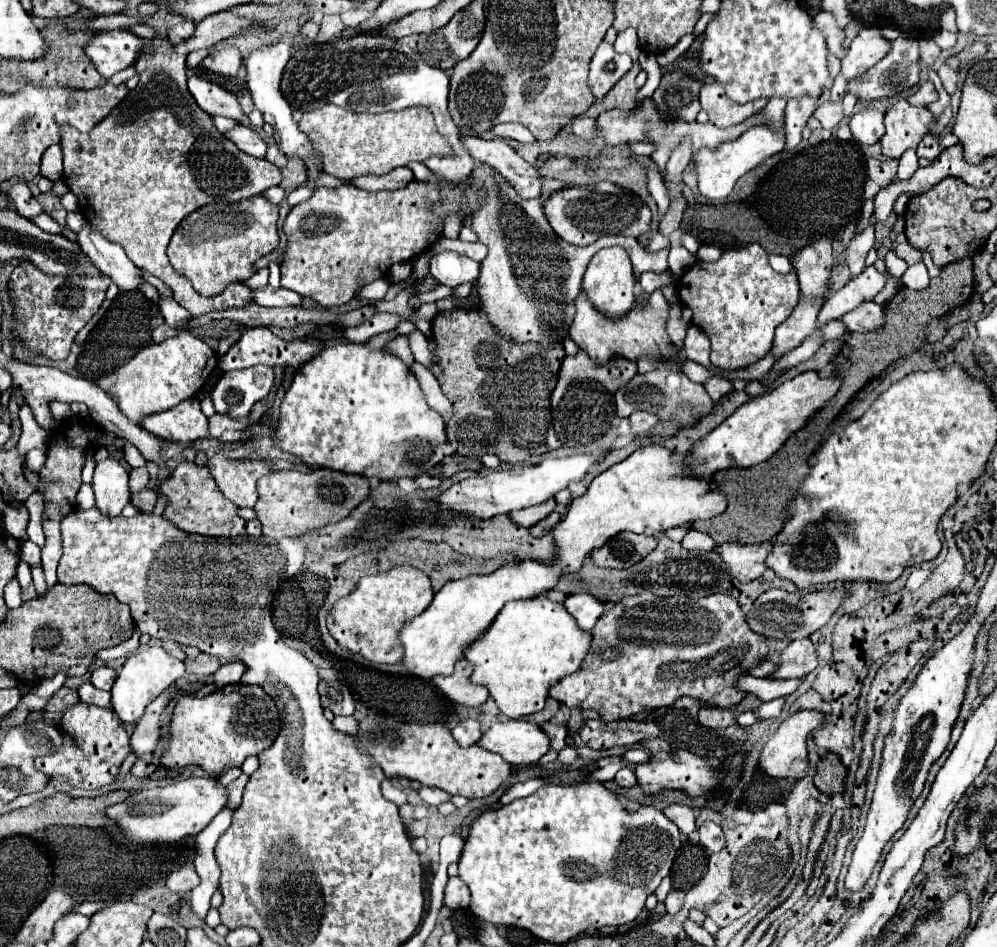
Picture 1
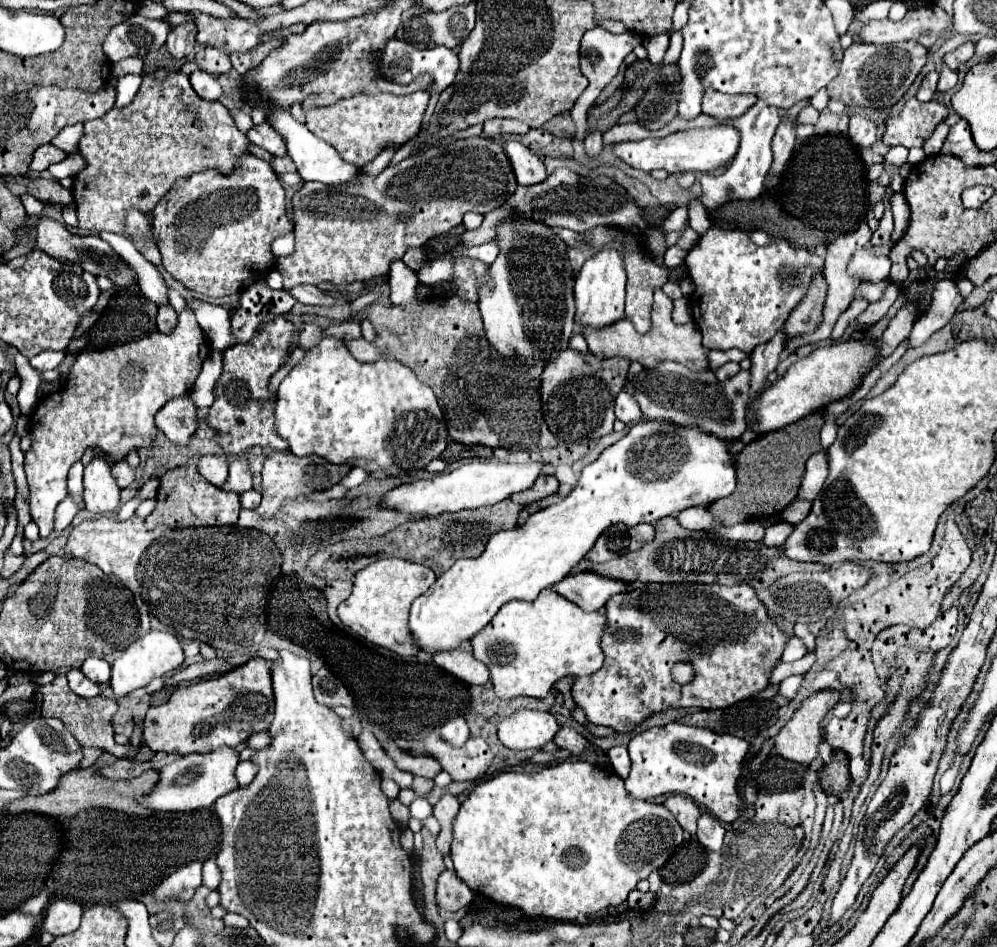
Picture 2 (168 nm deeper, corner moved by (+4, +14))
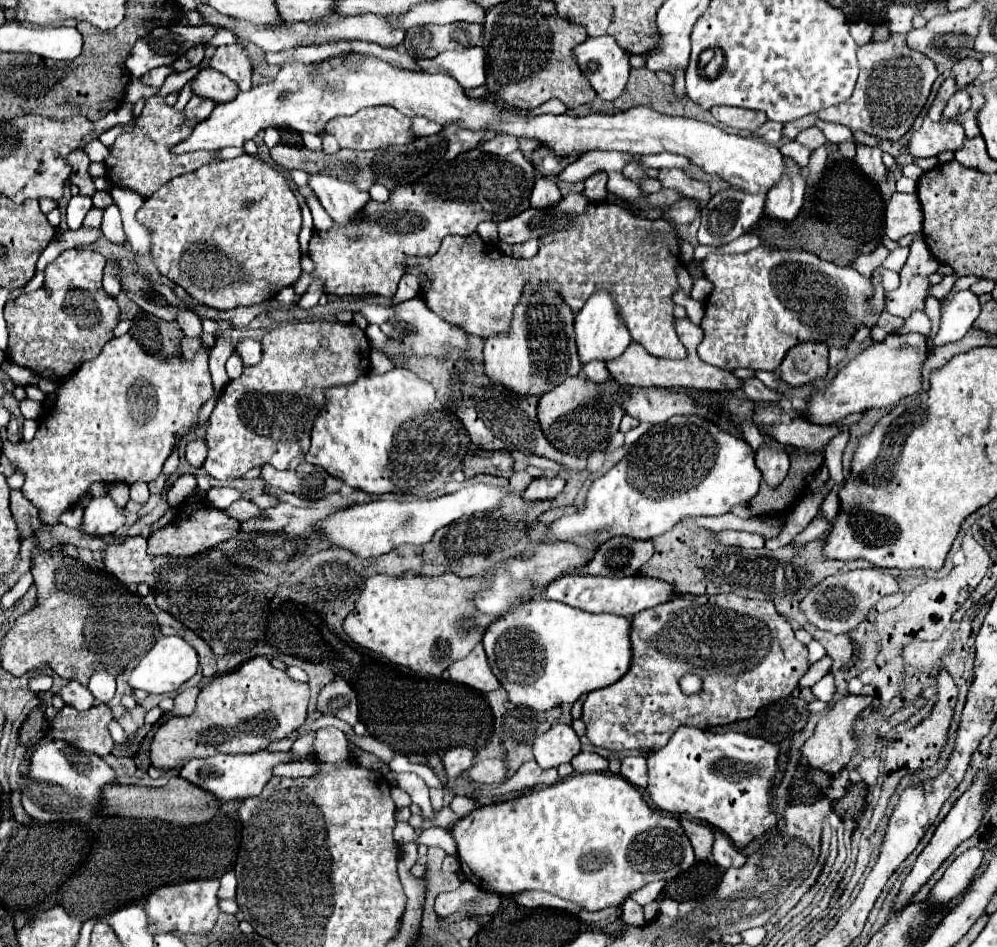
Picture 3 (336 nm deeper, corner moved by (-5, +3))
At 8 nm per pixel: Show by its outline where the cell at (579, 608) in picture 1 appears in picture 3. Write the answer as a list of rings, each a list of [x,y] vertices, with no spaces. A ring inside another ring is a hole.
[[[578,574],[578,576],[562,576],[546,588],[546,598],[550,598],[550,600],[558,600],[558,602],[564,602],[568,606],[592,612],[592,614],[608,612],[608,614],[616,614],[616,616],[624,616],[624,618],[632,618],[640,610],[648,610],[656,604],[662,604],[672,594],[674,594],[674,590],[670,584],[660,582],[660,580],[650,580],[644,576],[630,576],[630,578],[606,576],[604,578],[604,576]]]

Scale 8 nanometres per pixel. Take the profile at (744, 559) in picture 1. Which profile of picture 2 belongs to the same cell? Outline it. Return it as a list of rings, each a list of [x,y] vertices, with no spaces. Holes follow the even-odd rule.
[[[785,521],[773,523],[771,527],[767,527],[767,533],[765,533],[763,543],[767,547],[781,547],[785,543],[785,539],[789,537],[791,531],[793,531],[793,525],[791,523],[785,523]]]

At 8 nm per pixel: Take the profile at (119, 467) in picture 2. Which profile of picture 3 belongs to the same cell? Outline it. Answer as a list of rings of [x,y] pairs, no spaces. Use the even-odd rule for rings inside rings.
[[[116,482],[116,484],[110,486],[108,494],[114,498],[114,502],[116,502],[120,508],[124,508],[126,502],[128,502],[128,484],[124,484],[124,482],[122,482],[122,484]]]

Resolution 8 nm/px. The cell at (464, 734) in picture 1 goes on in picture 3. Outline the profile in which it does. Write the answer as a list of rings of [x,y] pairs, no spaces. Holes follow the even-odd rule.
[[[456,746],[456,748],[450,748],[442,762],[444,762],[444,768],[446,768],[446,774],[456,778],[460,776],[466,768],[472,766],[472,760],[474,760],[474,750],[468,748],[468,746]]]

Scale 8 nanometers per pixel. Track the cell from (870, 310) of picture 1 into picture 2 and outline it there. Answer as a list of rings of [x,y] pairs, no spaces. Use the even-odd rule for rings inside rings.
[[[891,283],[891,285],[887,287],[885,295],[883,295],[879,301],[871,303],[869,309],[857,317],[857,323],[859,323],[861,327],[871,327],[871,325],[875,325],[875,323],[889,311],[889,307],[895,303],[897,295],[899,295],[899,287],[897,287],[895,283]]]

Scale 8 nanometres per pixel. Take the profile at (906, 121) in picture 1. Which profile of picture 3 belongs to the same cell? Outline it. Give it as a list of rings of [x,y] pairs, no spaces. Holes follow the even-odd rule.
[[[928,116],[924,118],[920,130],[916,130],[906,146],[908,154],[918,156],[938,156],[944,150],[958,150],[964,142],[966,134],[960,122],[956,120],[940,120],[932,122]]]

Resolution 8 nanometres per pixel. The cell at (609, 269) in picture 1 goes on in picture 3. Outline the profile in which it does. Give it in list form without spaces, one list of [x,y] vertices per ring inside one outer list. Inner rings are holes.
[[[600,288],[596,290],[584,304],[584,308],[576,314],[574,320],[574,330],[576,330],[576,344],[578,344],[578,356],[580,362],[586,364],[590,360],[612,360],[616,356],[620,356],[624,352],[624,348],[628,348],[628,344],[632,342],[630,332],[618,312],[618,304],[614,294],[608,288]]]

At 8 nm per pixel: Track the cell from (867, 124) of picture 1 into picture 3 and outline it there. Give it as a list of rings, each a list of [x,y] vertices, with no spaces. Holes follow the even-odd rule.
[[[858,144],[858,152],[856,152],[856,164],[874,180],[884,180],[886,178],[886,166],[882,162],[882,150],[874,148],[874,146],[866,146],[866,144]]]

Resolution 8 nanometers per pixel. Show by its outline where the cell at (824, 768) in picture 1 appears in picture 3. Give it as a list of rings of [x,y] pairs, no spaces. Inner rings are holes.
[[[864,782],[850,784],[846,788],[846,794],[840,800],[832,802],[832,808],[840,818],[846,818],[846,816],[854,818],[864,810],[864,798],[866,798],[866,784]]]

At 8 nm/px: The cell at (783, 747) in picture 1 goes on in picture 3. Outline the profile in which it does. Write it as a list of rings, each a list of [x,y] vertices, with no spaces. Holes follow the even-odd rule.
[[[844,696],[842,700],[838,700],[834,704],[834,708],[830,708],[830,712],[826,716],[820,718],[820,722],[816,724],[814,734],[800,748],[802,756],[808,760],[808,764],[812,768],[818,768],[818,770],[828,772],[828,774],[836,774],[836,772],[840,772],[850,762],[850,756],[852,756],[852,752],[856,748],[852,726],[854,726],[854,720],[858,718],[858,714],[870,702],[872,702],[870,696]]]

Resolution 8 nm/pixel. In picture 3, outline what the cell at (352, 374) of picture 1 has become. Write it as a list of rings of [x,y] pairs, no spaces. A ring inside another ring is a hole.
[[[392,368],[382,376],[364,374],[352,384],[326,388],[324,396],[326,404],[314,420],[312,446],[306,454],[306,462],[326,468],[332,476],[344,480],[344,484],[368,494],[392,492],[426,496],[444,486],[444,480],[462,464],[470,448],[470,440],[458,418],[434,420],[440,418],[442,404],[436,400],[432,384],[406,368]]]

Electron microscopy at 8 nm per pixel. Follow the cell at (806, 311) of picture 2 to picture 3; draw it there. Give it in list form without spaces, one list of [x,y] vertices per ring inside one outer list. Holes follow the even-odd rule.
[[[804,342],[790,348],[780,366],[780,378],[790,386],[802,386],[828,372],[828,344]]]

